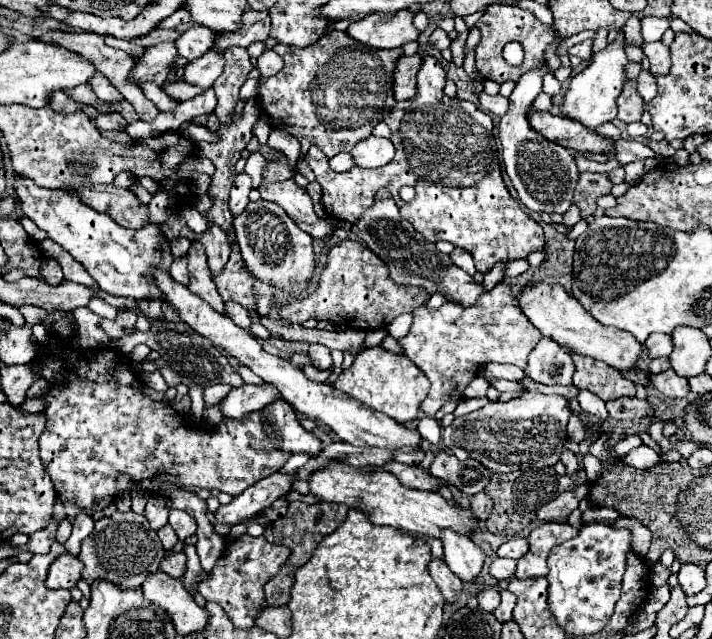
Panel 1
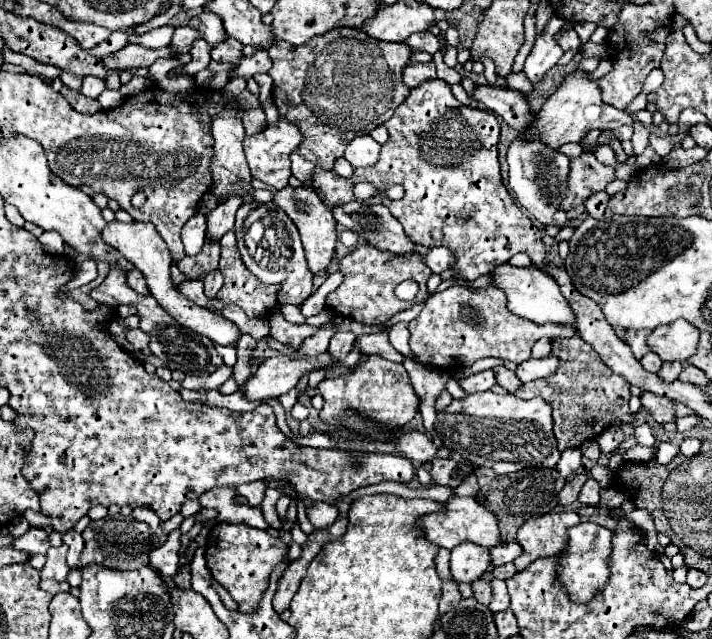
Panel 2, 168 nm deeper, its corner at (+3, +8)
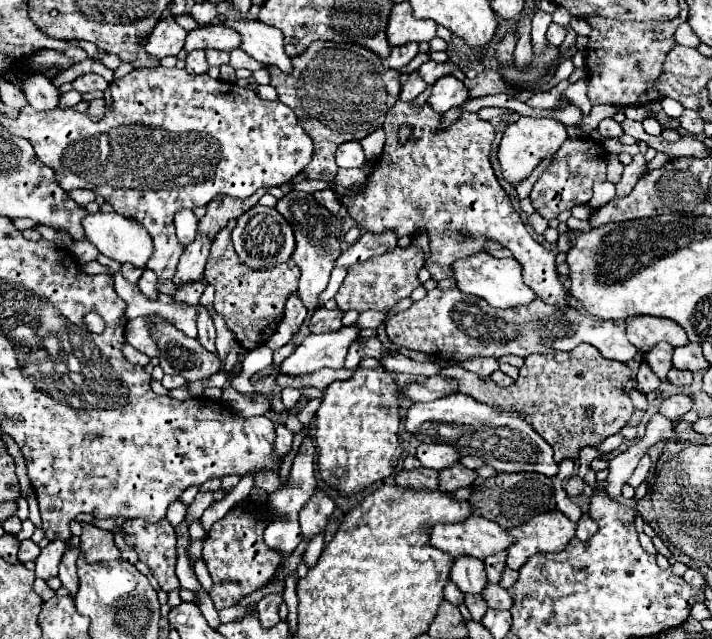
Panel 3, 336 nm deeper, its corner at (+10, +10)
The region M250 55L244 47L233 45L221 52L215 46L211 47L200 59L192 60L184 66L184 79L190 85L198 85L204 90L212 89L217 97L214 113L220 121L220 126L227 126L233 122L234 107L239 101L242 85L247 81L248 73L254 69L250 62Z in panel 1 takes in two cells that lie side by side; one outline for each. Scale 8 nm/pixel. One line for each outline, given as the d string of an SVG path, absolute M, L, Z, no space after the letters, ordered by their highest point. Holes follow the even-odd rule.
M233 45L223 51L225 58L222 74L214 81L212 90L217 97L214 113L220 121L220 126L227 126L233 122L234 107L239 101L242 85L247 81L248 73L254 69L250 62L250 55L244 47Z
M215 46L200 59L192 60L184 66L184 79L190 85L198 85L204 90L211 89L214 81L222 74L225 58Z

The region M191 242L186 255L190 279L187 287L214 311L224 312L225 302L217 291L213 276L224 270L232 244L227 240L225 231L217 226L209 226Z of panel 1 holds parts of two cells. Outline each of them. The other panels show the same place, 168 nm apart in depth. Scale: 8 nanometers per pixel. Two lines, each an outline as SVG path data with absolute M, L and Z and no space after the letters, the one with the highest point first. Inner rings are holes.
M209 226L202 235L198 235L198 239L206 251L211 275L220 275L229 261L232 246L227 240L225 231L222 231L221 227Z
M199 239L191 241L187 253L187 268L189 268L188 289L201 297L214 311L224 312L225 302L220 297L217 287L213 281L207 263L206 251L203 250L202 242Z

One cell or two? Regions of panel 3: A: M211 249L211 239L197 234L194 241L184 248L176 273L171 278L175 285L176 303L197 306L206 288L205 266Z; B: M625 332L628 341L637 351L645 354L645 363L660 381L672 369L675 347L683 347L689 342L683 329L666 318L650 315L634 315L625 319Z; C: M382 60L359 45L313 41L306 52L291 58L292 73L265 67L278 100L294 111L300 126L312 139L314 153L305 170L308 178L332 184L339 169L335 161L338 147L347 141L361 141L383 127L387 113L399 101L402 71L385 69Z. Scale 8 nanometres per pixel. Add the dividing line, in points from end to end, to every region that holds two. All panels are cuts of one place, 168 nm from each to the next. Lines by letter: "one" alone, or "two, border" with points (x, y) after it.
A: two, border (204, 280), (202, 279), (196, 283), (186, 283), (175, 290)
B: two, border (674, 347), (669, 342), (659, 340), (645, 354)
C: one

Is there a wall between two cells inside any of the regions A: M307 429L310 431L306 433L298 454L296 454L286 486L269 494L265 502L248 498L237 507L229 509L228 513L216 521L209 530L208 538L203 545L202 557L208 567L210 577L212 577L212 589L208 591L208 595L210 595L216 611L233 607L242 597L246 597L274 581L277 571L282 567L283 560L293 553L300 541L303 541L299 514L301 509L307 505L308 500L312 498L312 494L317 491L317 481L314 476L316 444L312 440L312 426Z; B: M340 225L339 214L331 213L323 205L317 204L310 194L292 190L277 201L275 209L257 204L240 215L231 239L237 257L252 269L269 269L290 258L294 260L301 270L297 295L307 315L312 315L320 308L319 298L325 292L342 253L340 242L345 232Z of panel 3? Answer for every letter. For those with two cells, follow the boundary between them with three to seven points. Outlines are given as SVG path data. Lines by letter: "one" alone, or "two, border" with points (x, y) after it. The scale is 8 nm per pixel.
A: two, border (266, 501), (271, 518), (264, 527), (262, 537), (267, 544), (279, 552), (283, 559)
B: two, border (275, 207), (275, 210), (292, 229), (295, 246), (291, 257)

